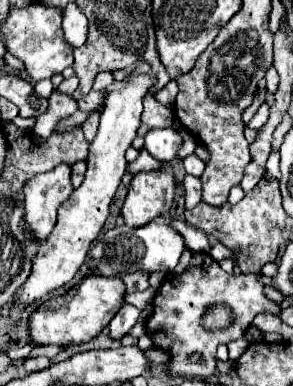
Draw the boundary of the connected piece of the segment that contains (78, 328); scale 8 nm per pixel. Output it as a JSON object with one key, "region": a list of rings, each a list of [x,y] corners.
{"region":[[[86,276],[78,286],[70,288],[68,294],[50,298],[42,306],[38,306],[30,320],[28,320],[28,336],[32,344],[38,346],[70,346],[70,344],[82,344],[96,338],[108,322],[114,318],[114,314],[120,308],[120,302],[124,298],[126,286],[120,278],[106,278],[106,276]]]}

